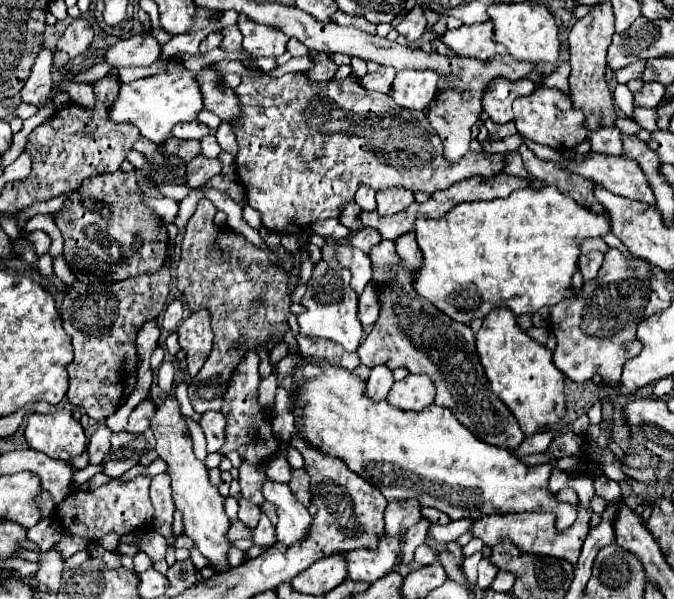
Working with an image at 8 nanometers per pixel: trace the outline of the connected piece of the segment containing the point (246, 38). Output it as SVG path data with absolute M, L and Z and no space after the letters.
M245 14L239 16L237 24L243 34L243 48L251 56L277 58L285 52L285 44L289 38L285 34L281 34L281 30L277 30L273 26L263 26L263 24L251 22L249 18L245 18Z

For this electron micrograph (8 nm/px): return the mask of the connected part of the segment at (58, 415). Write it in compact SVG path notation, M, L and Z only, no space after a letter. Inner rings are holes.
M59 408L53 414L32 413L27 418L25 438L29 446L49 458L69 460L87 448L87 438L71 410Z

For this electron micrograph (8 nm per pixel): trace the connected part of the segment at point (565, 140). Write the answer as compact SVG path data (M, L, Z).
M537 86L531 96L523 96L513 102L513 112L515 112L515 124L519 134L537 144L543 144L555 150L571 150L587 138L585 116L573 108L569 96L561 94L555 88L551 90L551 88Z

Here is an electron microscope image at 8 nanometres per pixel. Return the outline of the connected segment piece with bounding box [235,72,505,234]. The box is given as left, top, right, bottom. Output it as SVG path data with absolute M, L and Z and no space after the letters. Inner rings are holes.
M301 72L281 78L271 78L267 74L257 78L245 76L235 88L235 94L243 108L241 126L235 126L239 142L239 154L235 158L237 174L247 190L247 204L261 214L261 224L277 234L301 232L315 220L339 218L341 206L355 198L359 184L369 184L373 190L407 188L411 192L423 190L433 194L465 178L491 178L505 170L503 154L467 152L461 162L449 162L425 112L403 110L389 94L367 92L353 76L337 82L311 82Z

